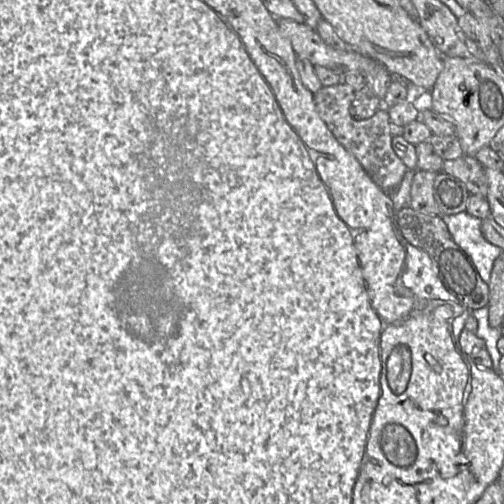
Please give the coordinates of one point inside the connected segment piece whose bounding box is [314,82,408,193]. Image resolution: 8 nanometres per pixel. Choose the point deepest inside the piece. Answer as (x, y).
(370, 141)

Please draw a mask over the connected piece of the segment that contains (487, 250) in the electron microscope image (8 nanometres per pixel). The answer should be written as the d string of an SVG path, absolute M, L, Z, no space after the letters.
M466 211L441 217L455 243L470 256L479 275L488 284L493 263L503 250L485 239L481 232L482 220Z

